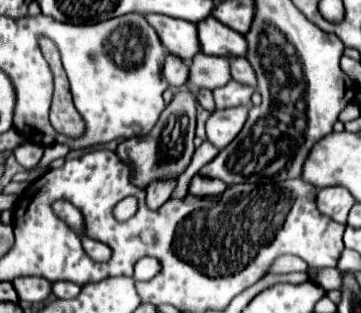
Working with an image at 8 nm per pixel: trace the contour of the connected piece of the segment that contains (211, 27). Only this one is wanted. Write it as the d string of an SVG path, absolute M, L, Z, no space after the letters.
M207 16L205 20L197 22L197 36L201 44L201 52L211 56L245 56L247 42L235 30L229 30L225 24Z

